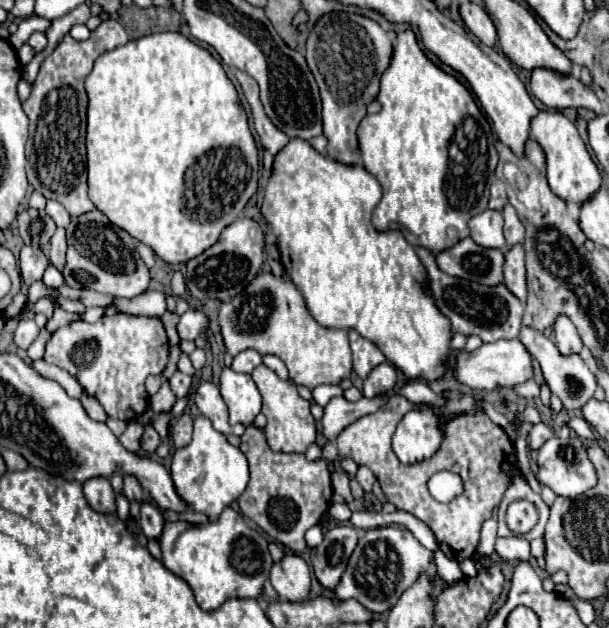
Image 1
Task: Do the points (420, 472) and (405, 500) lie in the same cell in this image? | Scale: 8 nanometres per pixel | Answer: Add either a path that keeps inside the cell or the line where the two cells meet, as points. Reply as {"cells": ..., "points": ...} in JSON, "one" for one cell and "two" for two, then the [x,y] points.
{"cells":"one","points":[[415,490]]}

